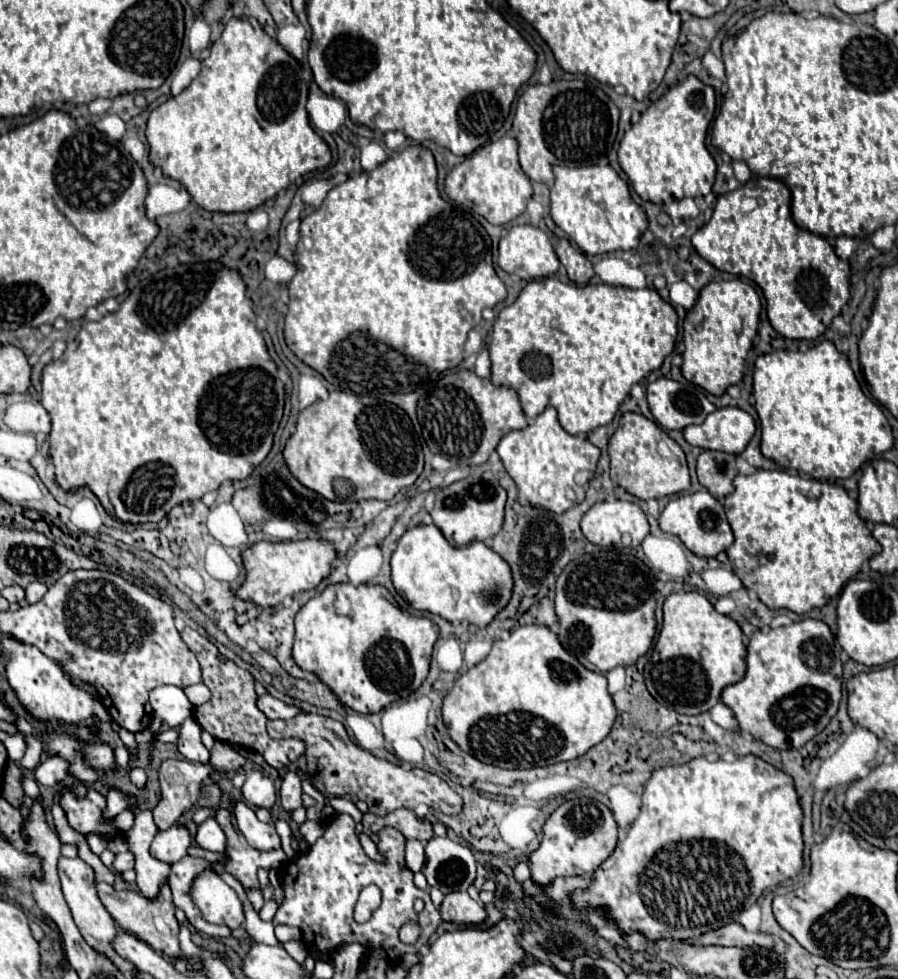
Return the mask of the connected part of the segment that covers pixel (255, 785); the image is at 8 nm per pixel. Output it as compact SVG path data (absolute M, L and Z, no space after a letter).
M252 771L246 777L246 783L242 787L244 799L256 807L270 809L276 801L276 787L270 777L266 777L262 771Z

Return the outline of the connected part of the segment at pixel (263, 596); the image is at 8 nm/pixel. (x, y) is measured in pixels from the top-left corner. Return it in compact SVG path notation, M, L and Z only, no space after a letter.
M302 539L302 541L278 541L278 543L260 541L260 543L248 547L242 553L242 559L248 569L248 575L246 575L244 585L238 589L238 597L250 599L260 607L274 607L274 605L282 603L284 597L292 597L298 591L308 591L308 589L316 587L322 579L326 579L332 573L332 563L336 559L336 547L326 539Z

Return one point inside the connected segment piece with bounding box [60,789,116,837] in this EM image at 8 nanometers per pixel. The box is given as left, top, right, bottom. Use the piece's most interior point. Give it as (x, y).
(84, 814)

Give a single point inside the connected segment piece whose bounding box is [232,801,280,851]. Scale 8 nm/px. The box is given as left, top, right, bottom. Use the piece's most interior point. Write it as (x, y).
(259, 835)

